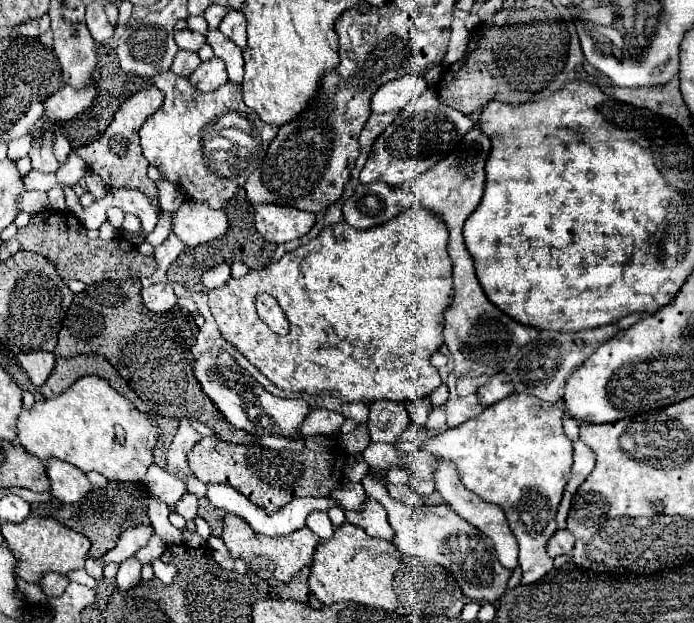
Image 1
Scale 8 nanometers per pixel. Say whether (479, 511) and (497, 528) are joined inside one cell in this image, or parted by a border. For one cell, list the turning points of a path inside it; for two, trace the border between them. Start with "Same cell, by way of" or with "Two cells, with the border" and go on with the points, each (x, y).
Same cell, by way of (488, 529)

